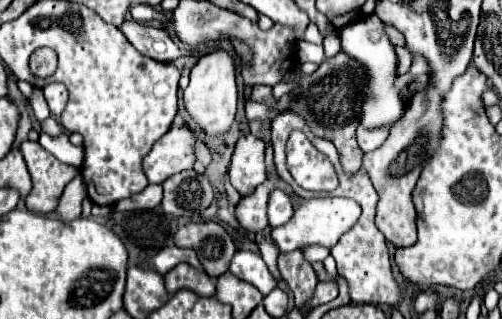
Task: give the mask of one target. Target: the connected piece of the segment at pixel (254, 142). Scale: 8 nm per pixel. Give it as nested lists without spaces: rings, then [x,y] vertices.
[[[243,135],[237,145],[231,159],[229,169],[231,185],[241,195],[251,195],[257,185],[267,181],[265,175],[265,145],[253,135]]]

